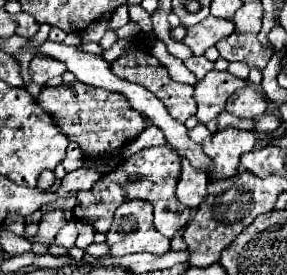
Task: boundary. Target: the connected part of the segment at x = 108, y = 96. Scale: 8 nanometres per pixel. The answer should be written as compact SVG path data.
M83 83L75 85L61 85L61 87L43 87L37 103L43 107L45 113L49 113L55 121L55 125L61 129L67 139L75 141L81 151L85 153L85 159L97 159L107 157L111 151L119 151L125 143L137 139L141 131L145 131L147 121L139 111L133 111L129 99L125 95L95 89Z

